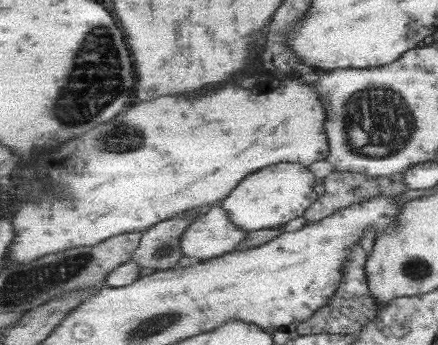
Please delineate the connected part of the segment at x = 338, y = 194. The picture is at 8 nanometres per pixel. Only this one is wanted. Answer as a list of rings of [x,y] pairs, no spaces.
[[[332,171],[324,178],[323,185],[326,193],[319,196],[319,199],[311,204],[311,207],[305,212],[305,225],[321,221],[350,205],[358,204],[377,196],[395,196],[397,193],[405,191],[401,173],[391,173],[391,177],[371,177],[362,173]]]

